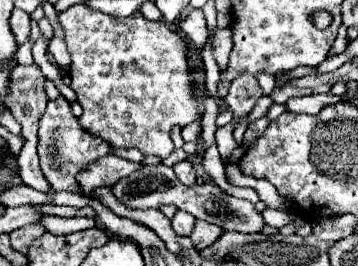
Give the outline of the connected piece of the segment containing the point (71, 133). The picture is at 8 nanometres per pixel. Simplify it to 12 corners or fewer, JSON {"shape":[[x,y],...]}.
{"shape":[[63,96],[39,124],[41,170],[79,192],[77,172],[111,144],[81,128]]}

